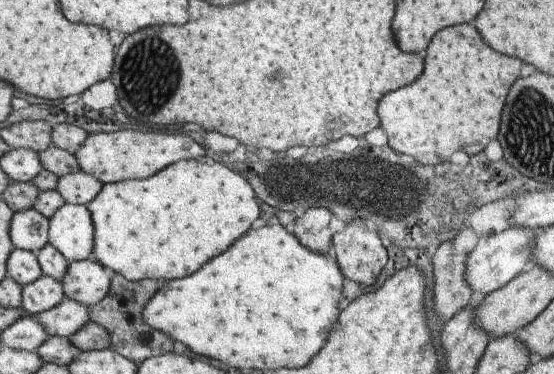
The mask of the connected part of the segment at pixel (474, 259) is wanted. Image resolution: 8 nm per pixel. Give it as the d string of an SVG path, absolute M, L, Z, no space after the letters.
M511 226L501 234L491 234L483 238L465 262L465 280L476 297L482 297L504 284L509 284L518 274L526 270L531 263L531 248L535 242L535 233L527 228Z

